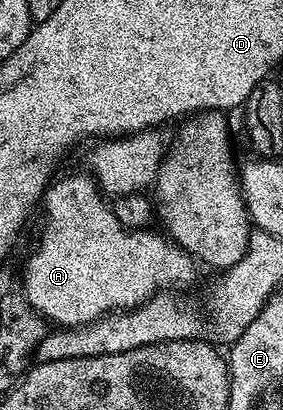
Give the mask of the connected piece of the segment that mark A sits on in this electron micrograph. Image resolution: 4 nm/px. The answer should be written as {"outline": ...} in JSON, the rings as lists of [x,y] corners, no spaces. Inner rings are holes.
{"outline":[[[83,171],[57,181],[42,194],[40,213],[42,209],[46,222],[42,225],[38,246],[26,261],[20,286],[26,302],[51,326],[92,324],[106,314],[135,309],[155,293],[167,287],[186,285],[193,279],[195,258],[161,232],[153,233],[153,228],[132,229],[120,224],[113,208],[102,202],[104,195],[89,172]]]}

